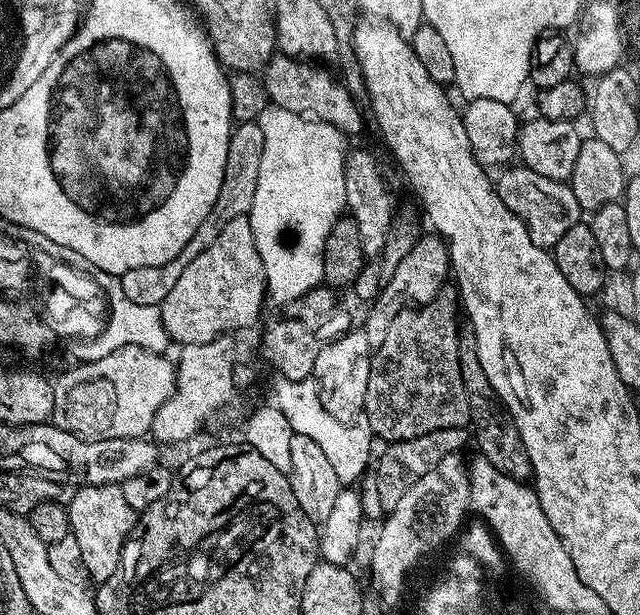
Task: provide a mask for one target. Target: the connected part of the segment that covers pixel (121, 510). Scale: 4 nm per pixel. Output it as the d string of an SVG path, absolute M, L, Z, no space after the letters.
M86 484L75 489L72 501L67 501L71 535L78 538L78 551L86 565L89 581L97 585L106 582L114 570L118 570L122 550L128 536L136 529L138 514L130 502L126 502L118 484Z

